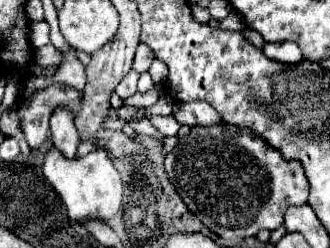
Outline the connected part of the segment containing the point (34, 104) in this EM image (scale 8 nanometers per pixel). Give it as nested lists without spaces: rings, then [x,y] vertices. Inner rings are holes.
[[[49,85],[45,89],[33,91],[25,107],[17,109],[19,125],[25,133],[29,147],[41,147],[49,137],[49,117],[57,107],[67,107],[73,111],[73,117],[81,111],[81,91],[67,85]]]

